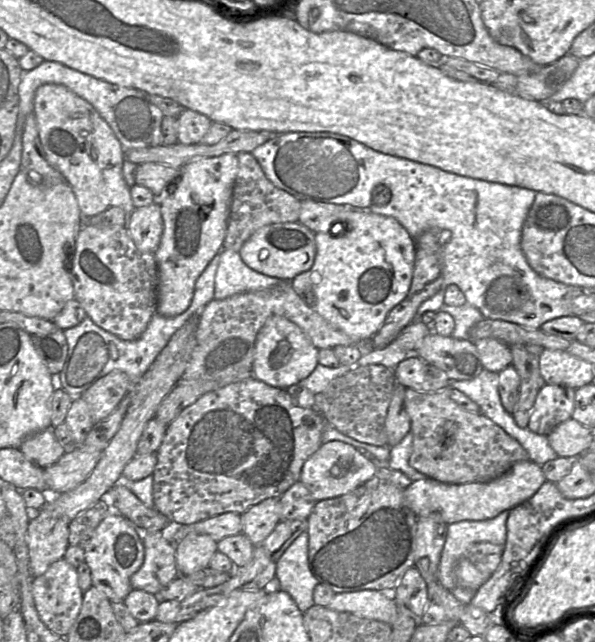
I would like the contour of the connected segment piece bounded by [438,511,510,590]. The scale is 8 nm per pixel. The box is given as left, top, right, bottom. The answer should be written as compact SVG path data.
M503 511L492 519L460 521L448 525L438 570L438 578L444 587L448 590L457 587L456 566L462 558L466 557L472 545L490 542L504 548L509 513L509 511Z

